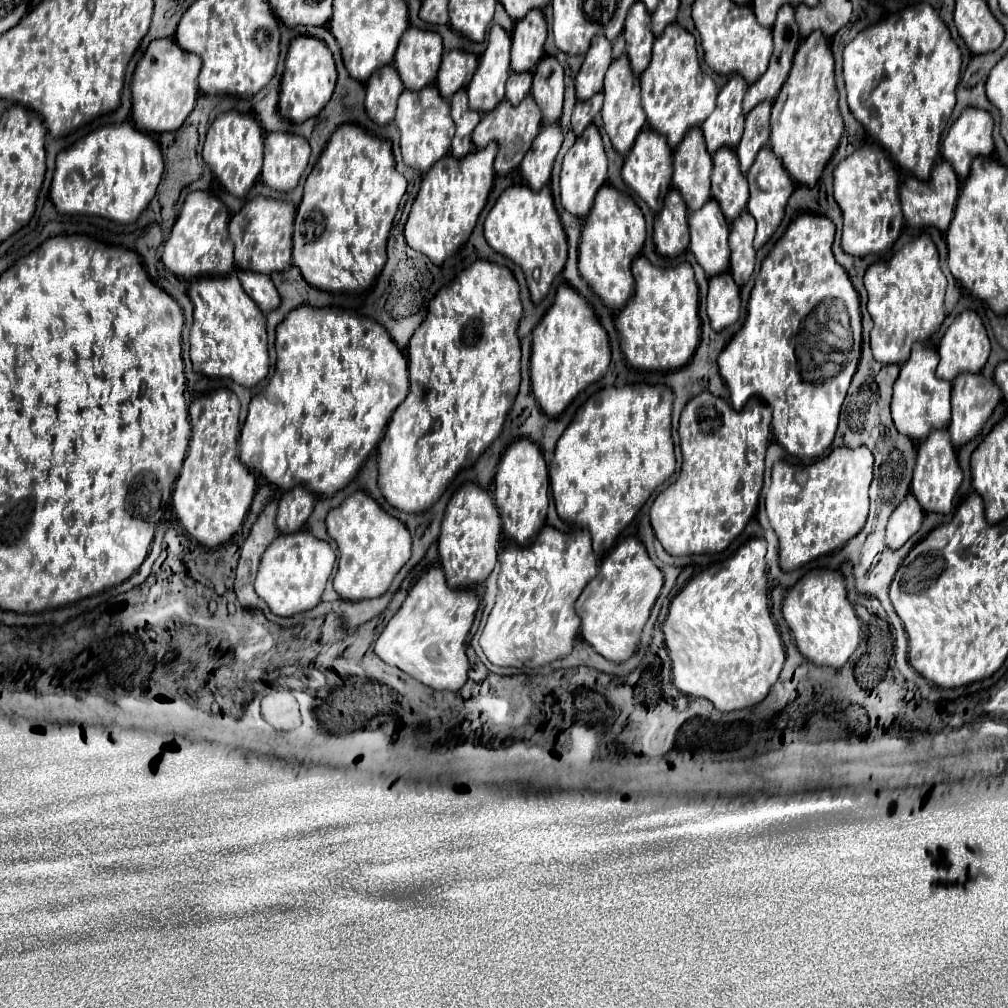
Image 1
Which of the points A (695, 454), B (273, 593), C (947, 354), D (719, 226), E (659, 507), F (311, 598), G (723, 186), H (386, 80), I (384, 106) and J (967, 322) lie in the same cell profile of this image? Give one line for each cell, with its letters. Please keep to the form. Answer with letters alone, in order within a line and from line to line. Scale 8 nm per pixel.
A E
B F
C J
D
G
H I

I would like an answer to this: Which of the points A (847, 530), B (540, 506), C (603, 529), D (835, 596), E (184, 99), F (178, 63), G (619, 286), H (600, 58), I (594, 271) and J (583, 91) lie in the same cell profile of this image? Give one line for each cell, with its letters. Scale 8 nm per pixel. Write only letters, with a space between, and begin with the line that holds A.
A
B
C
D
E F
G I
H J

